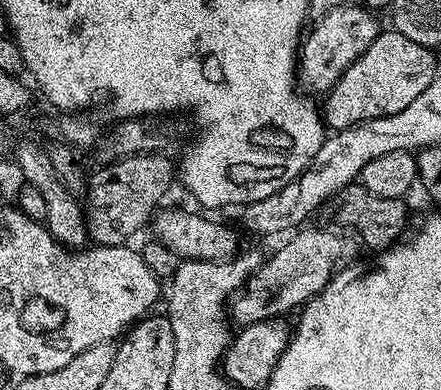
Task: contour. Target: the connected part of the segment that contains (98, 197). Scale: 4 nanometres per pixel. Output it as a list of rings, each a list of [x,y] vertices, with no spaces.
[[[150,153],[127,157],[109,167],[101,167],[90,174],[87,179],[87,194],[83,199],[83,214],[87,235],[94,244],[103,247],[119,247],[130,242],[129,238],[154,218],[155,212],[162,206],[161,198],[169,191],[173,179],[175,183],[175,163],[165,153]]]

